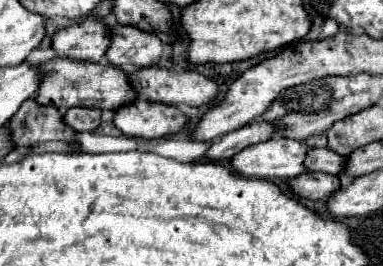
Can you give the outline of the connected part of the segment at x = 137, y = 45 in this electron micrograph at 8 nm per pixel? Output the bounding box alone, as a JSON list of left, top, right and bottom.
[105,25,171,69]

